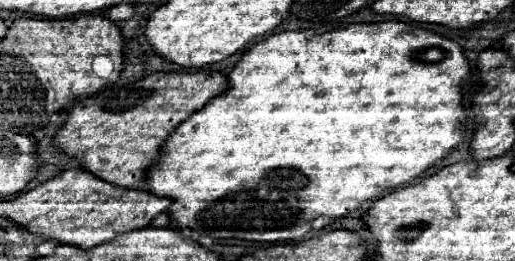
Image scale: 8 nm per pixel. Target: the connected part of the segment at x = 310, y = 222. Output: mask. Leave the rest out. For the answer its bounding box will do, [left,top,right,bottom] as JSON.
[148,20,470,242]

